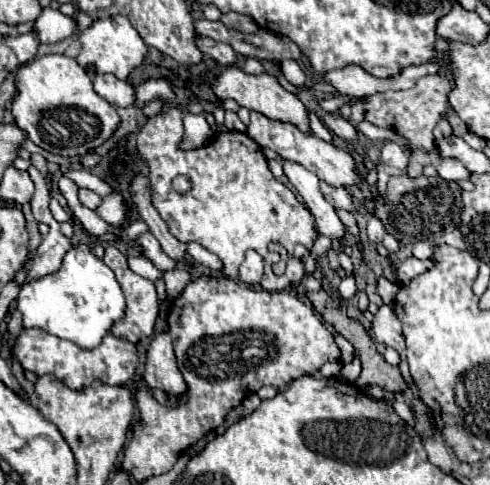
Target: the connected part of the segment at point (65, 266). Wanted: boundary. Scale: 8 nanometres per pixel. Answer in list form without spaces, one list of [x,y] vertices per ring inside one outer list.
[[[78,244],[66,252],[58,272],[22,286],[18,310],[24,316],[24,328],[40,328],[90,350],[102,342],[112,322],[122,318],[126,302],[114,272],[86,244]]]

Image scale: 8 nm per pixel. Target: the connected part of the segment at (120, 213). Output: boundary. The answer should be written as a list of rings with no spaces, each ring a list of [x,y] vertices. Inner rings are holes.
[[[110,194],[102,200],[102,204],[96,208],[96,214],[110,222],[112,226],[120,226],[126,218],[126,206],[118,194]]]

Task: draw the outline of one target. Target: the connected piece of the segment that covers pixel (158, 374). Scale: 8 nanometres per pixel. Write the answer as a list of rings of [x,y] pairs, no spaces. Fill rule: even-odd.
[[[166,330],[158,332],[148,344],[146,352],[146,370],[142,374],[150,388],[160,388],[168,392],[170,398],[184,394],[186,384],[176,366],[176,356],[172,350],[172,338]]]

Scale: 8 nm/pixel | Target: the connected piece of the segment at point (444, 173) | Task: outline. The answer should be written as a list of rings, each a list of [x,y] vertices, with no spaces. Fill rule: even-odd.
[[[442,160],[438,164],[438,176],[444,180],[466,180],[470,172],[458,160]]]

